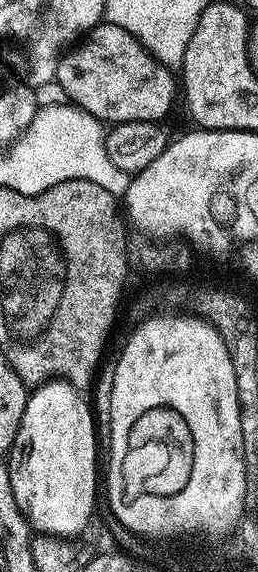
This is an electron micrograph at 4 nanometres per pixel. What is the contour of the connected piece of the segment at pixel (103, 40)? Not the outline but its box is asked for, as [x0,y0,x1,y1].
[57,23,180,122]

